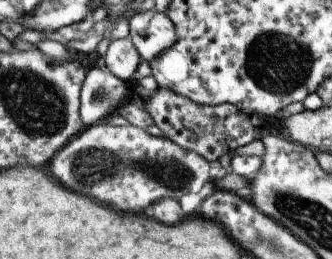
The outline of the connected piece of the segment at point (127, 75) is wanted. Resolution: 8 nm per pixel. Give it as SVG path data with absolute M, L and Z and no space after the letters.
M129 37L111 40L106 54L103 56L109 71L126 82L133 82L133 74L137 71L141 56Z

